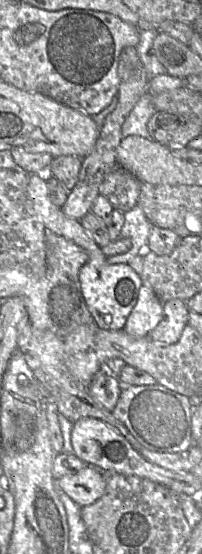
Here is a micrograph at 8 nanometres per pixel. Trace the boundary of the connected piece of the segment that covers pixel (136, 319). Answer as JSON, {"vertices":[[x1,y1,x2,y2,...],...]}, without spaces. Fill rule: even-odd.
{"vertices":[[143,284,123,331,134,338,146,337,162,319,162,304,154,291]]}

